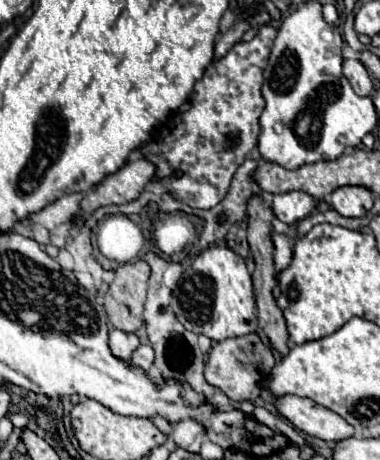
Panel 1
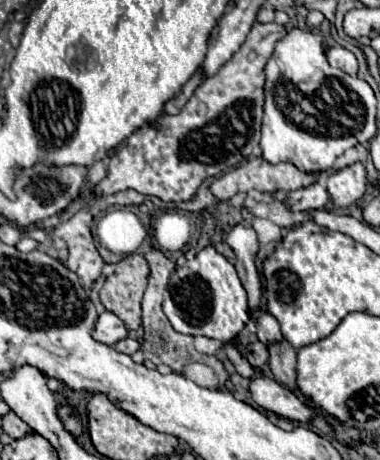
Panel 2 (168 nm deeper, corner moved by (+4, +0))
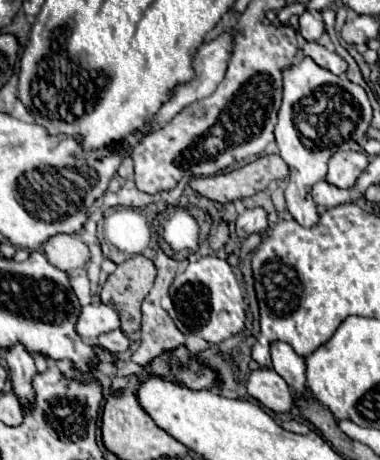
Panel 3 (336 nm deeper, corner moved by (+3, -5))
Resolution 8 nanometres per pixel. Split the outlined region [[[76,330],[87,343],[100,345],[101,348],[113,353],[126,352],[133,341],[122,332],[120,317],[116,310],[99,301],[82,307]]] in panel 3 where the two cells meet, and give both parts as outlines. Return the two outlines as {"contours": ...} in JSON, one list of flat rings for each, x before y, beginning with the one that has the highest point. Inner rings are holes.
{"contours":[[[99,301,82,307,76,323,77,334,91,344,96,344,100,335,119,329,121,329,119,314,114,308]],[[119,329,100,335,96,344,100,345,101,348,110,350,110,352,123,353,129,350,132,341,130,336,127,336,121,329]]]}

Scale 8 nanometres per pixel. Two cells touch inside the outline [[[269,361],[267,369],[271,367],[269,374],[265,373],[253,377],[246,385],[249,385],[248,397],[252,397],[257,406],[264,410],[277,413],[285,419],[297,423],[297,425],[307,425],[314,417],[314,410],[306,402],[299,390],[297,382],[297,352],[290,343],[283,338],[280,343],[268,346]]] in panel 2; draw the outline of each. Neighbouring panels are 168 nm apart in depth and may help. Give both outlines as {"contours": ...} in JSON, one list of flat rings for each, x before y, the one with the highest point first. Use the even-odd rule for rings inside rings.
{"contours":[[[283,338,280,343,268,346,269,361,267,369,271,377,274,377,278,383,302,396,297,382,297,352,290,343]],[[267,373,253,377,246,385,251,391,248,397,264,410,291,419,297,425,307,425,314,417,314,410,304,402,303,396,290,391]]]}

